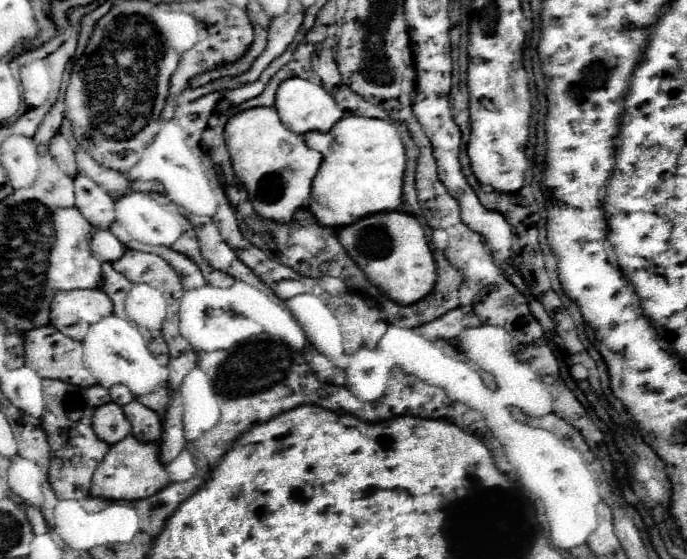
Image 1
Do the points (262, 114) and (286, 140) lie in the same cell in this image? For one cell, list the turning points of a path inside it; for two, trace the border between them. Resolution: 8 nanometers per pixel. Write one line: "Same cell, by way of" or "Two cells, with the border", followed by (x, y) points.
Same cell, by way of (276, 128)

